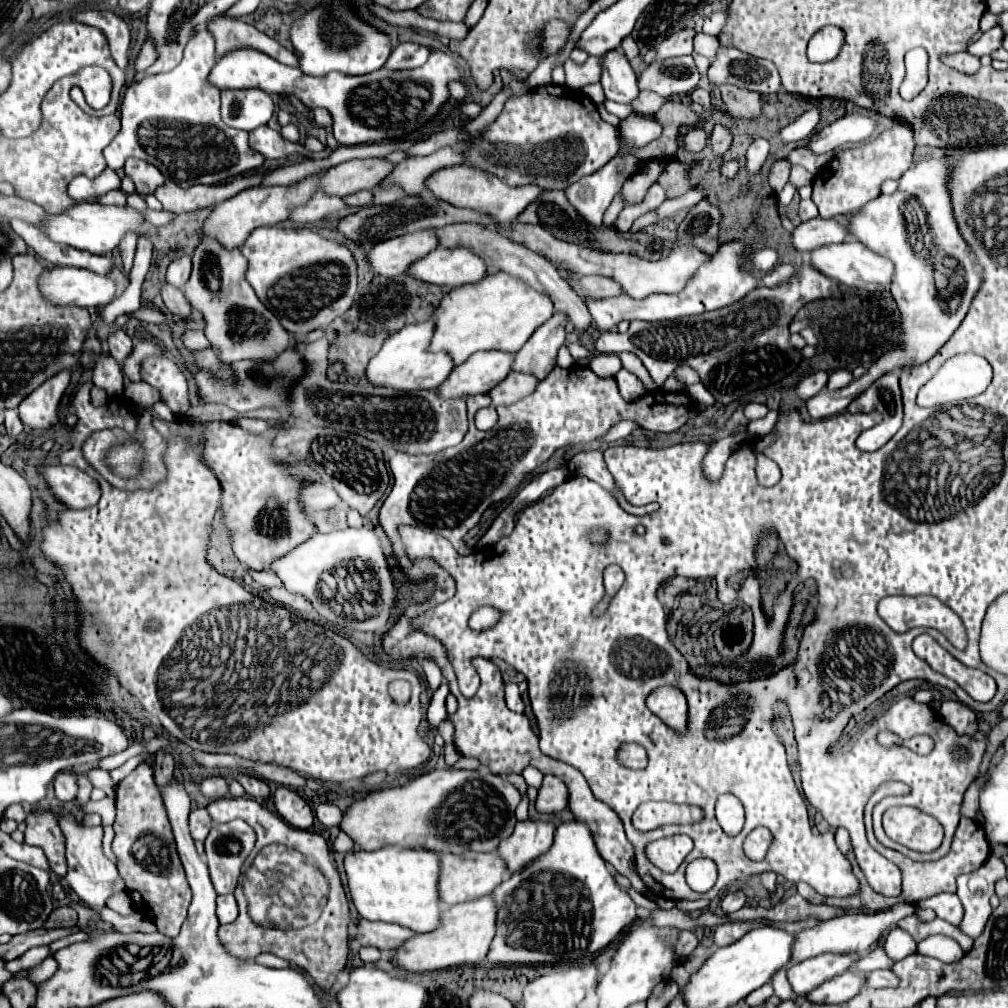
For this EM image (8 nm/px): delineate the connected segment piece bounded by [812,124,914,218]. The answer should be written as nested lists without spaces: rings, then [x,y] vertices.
[[[892,124],[884,132],[880,132],[866,146],[854,146],[848,150],[836,150],[834,158],[816,174],[812,186],[812,200],[818,206],[822,218],[842,216],[844,212],[858,212],[862,204],[880,196],[880,184],[888,178],[898,180],[908,166],[912,164],[914,154],[914,138],[910,128],[902,128],[904,124]]]

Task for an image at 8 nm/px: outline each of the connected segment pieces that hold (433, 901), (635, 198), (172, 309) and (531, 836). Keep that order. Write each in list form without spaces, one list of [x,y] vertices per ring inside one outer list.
[[[384,846],[374,852],[350,850],[344,856],[348,888],[358,914],[374,922],[392,922],[412,932],[430,932],[440,924],[440,856],[430,850]]]
[[[650,164],[650,168],[646,168],[644,172],[638,172],[636,176],[632,176],[628,180],[628,184],[624,184],[620,196],[624,206],[634,206],[640,204],[648,192],[648,188],[658,180],[658,176],[662,174],[666,166],[664,164]]]
[[[164,284],[164,286],[162,286],[162,300],[164,300],[168,312],[170,312],[178,322],[182,322],[182,320],[192,320],[192,318],[194,318],[194,312],[192,312],[190,304],[186,302],[182,290],[178,290],[178,288],[170,286],[170,284]]]
[[[518,822],[512,836],[500,842],[498,856],[506,860],[506,868],[510,874],[522,870],[526,862],[538,858],[546,850],[550,850],[554,840],[556,826],[550,822]]]

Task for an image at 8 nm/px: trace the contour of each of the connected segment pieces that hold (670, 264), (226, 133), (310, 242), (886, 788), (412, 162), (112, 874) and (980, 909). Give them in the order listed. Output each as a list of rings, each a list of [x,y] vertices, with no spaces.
[[[512,222],[512,224],[514,224],[514,234],[508,234],[512,242],[522,244],[528,250],[534,250],[536,254],[542,254],[542,258],[550,260],[550,264],[554,264],[562,270],[568,270],[568,272],[574,272],[580,276],[600,274],[600,276],[612,278],[614,282],[620,284],[622,294],[626,294],[626,296],[648,296],[648,294],[656,294],[656,292],[664,292],[664,294],[680,292],[684,288],[684,284],[692,278],[692,274],[698,270],[698,266],[710,258],[694,246],[678,246],[666,260],[648,262],[648,260],[636,258],[632,254],[602,254],[602,250],[590,250],[588,246],[562,242],[560,238],[554,238],[554,234],[550,234],[548,230],[542,230],[542,226],[530,226],[530,224],[520,224],[520,222]]]
[[[204,30],[188,42],[182,62],[172,72],[128,86],[120,104],[122,128],[104,150],[108,168],[120,172],[126,158],[134,156],[154,164],[168,180],[186,190],[194,184],[220,184],[262,166],[264,156],[248,146],[248,132],[230,128],[220,118],[220,90],[206,86],[214,64],[214,38]]]
[[[268,226],[268,228],[254,230],[244,242],[244,246],[240,248],[240,252],[248,260],[246,280],[254,288],[256,296],[272,314],[276,314],[282,326],[292,334],[306,336],[316,328],[326,328],[334,318],[342,316],[354,302],[358,274],[356,274],[356,262],[352,258],[352,252],[346,246],[334,240],[326,240],[308,228],[292,230],[292,228]]]
[[[891,781],[886,782],[886,784],[882,784],[882,786],[876,790],[876,794],[870,798],[868,806],[866,806],[866,812],[864,812],[866,826],[872,826],[872,810],[874,810],[874,806],[876,806],[876,804],[878,804],[882,798],[886,798],[886,796],[893,796],[901,793],[902,791],[905,791],[905,795],[907,795],[910,793],[910,787],[902,782],[897,781]]]
[[[442,148],[430,156],[412,156],[400,162],[384,182],[398,182],[408,194],[420,194],[424,190],[424,180],[434,170],[452,164],[462,164],[462,154],[456,154],[452,148]]]
[[[74,814],[58,816],[60,830],[66,838],[66,858],[68,858],[68,874],[66,882],[74,888],[74,892],[94,908],[106,906],[106,900],[114,892],[124,890],[124,882],[116,870],[116,864],[108,860],[102,852],[102,826],[84,826],[82,820]]]
[[[990,856],[976,871],[957,878],[956,894],[964,907],[964,934],[978,938],[990,918],[990,896],[994,894],[994,884],[1006,878],[1006,866],[1000,858]]]

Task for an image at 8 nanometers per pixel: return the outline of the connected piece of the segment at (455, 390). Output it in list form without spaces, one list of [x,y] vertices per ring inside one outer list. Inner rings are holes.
[[[498,350],[472,354],[466,362],[454,366],[446,382],[442,382],[436,392],[442,400],[486,394],[508,376],[512,360],[514,354],[504,354]]]

